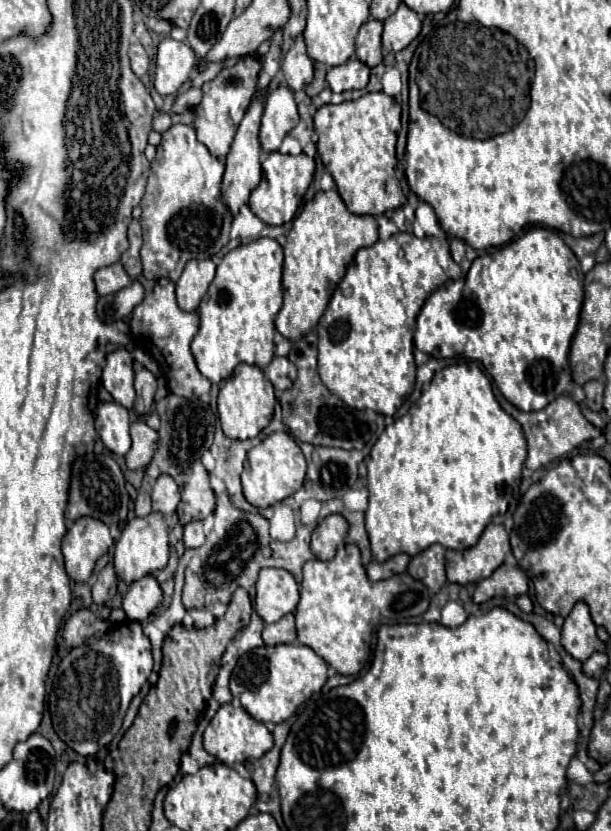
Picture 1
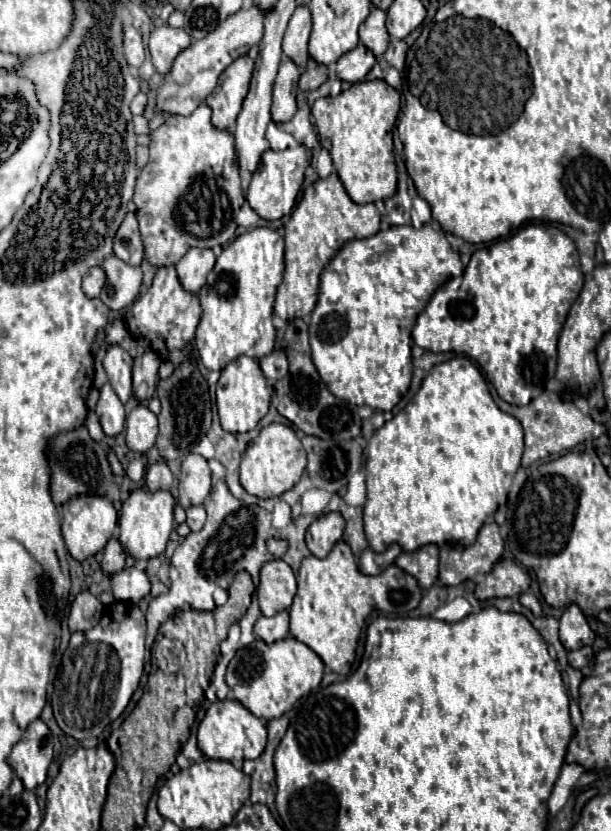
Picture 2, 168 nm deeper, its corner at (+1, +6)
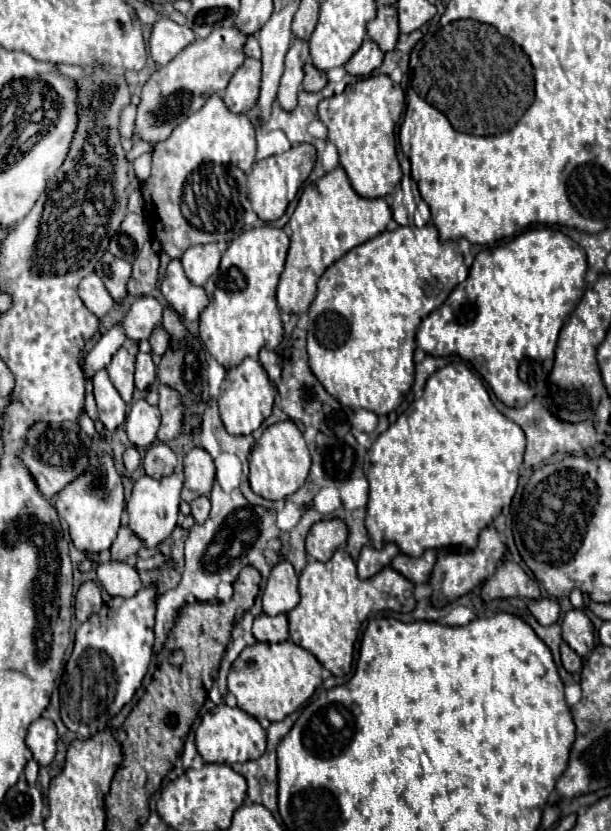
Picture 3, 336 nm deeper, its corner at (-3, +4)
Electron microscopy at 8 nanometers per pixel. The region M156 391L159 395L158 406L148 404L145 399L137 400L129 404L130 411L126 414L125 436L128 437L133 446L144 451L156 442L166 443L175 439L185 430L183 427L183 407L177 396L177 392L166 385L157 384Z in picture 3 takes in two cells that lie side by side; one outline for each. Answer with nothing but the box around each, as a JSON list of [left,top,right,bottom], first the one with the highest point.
[[155,384,185,443],[124,399,161,451]]

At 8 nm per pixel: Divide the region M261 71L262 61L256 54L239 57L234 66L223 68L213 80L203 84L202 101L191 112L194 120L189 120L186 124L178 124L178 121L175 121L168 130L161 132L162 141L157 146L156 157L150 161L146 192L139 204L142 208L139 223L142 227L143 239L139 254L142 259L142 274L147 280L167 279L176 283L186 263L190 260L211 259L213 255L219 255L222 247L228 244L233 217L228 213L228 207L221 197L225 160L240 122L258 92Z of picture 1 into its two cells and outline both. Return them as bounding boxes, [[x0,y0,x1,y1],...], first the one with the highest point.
[[189,54,261,163],[139,121,233,282]]

